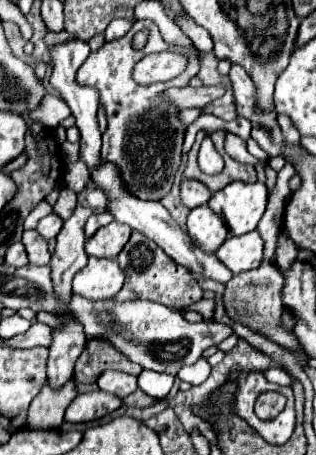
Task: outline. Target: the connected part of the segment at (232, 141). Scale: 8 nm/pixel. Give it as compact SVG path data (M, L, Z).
M229 133L227 139L225 139L225 151L227 151L233 159L237 159L237 161L241 161L241 163L251 163L251 165L257 163L257 159L249 155L245 141L241 141L241 137L237 137L237 135L233 135L233 133Z

